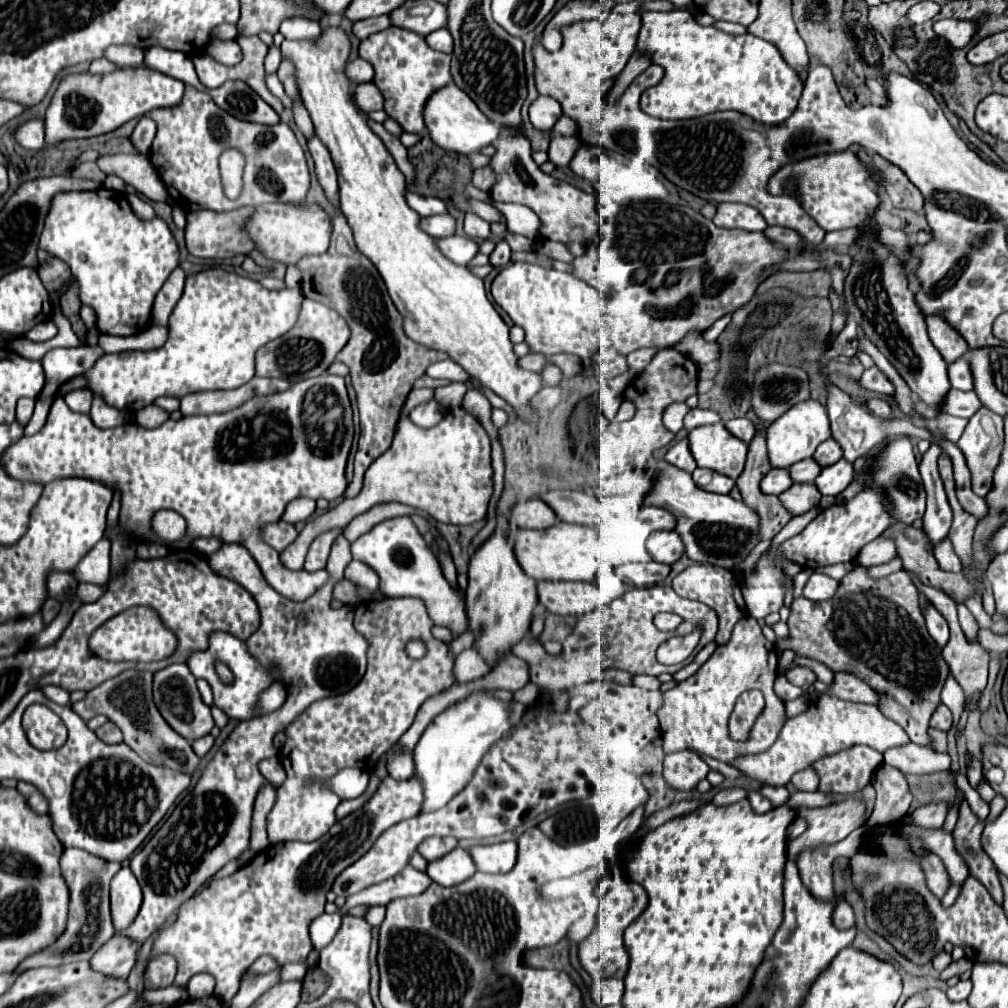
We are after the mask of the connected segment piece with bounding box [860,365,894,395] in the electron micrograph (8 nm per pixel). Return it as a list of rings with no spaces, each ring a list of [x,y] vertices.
[[[876,365],[870,367],[870,369],[866,369],[862,373],[860,383],[862,383],[862,387],[872,389],[876,393],[886,393],[886,395],[892,395],[894,393],[894,385],[890,381],[886,381],[886,375]]]

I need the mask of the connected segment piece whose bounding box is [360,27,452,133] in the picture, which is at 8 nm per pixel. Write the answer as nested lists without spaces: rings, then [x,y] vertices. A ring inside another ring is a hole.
[[[384,29],[370,35],[360,43],[360,57],[372,63],[376,75],[374,83],[384,95],[384,111],[396,119],[404,131],[424,131],[424,105],[432,93],[452,83],[450,77],[450,55],[434,51],[426,45],[426,39],[408,29]]]

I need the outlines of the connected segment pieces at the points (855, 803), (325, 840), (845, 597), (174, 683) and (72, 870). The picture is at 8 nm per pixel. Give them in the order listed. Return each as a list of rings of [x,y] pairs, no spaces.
[[[848,797],[840,803],[806,809],[800,807],[798,815],[808,821],[808,831],[798,839],[788,843],[788,859],[796,861],[798,853],[804,849],[816,849],[820,845],[834,845],[848,837],[854,829],[858,829],[864,815],[864,801],[856,797]]]
[[[386,777],[380,783],[380,789],[372,795],[372,799],[360,807],[358,811],[350,813],[348,817],[340,819],[320,841],[312,843],[276,843],[268,849],[260,851],[252,861],[242,865],[236,873],[212,881],[206,889],[202,889],[198,895],[194,895],[190,901],[186,901],[180,907],[178,919],[166,927],[154,941],[150,959],[154,959],[160,953],[168,953],[178,963],[178,973],[174,977],[174,987],[186,987],[190,977],[196,973],[208,973],[216,979],[214,995],[222,999],[224,1003],[230,1001],[238,993],[238,985],[242,975],[248,971],[248,967],[262,955],[272,957],[280,967],[286,963],[300,963],[306,961],[312,943],[308,937],[308,925],[312,919],[324,913],[326,895],[334,885],[334,879],[356,859],[360,859],[374,841],[392,825],[410,819],[418,815],[418,809],[422,805],[422,787],[416,781],[416,777],[408,781],[394,781],[392,777]]]
[[[856,567],[840,581],[832,603],[814,603],[804,597],[794,599],[788,617],[790,637],[778,639],[776,647],[818,659],[828,669],[862,677],[862,681],[882,693],[882,701],[878,701],[880,711],[896,721],[912,743],[932,749],[932,737],[928,735],[930,717],[940,705],[948,665],[942,649],[926,633],[918,599],[920,595],[906,571],[874,581],[866,575],[864,567]]]
[[[174,663],[158,673],[154,673],[154,703],[160,711],[160,715],[166,719],[166,723],[180,733],[182,737],[186,737],[190,743],[196,741],[198,737],[204,737],[212,731],[214,727],[214,719],[210,715],[210,707],[202,703],[200,693],[196,689],[196,679],[190,673],[190,669],[182,663]]]
[[[70,847],[70,849],[64,849],[60,867],[70,887],[70,917],[68,917],[66,933],[46,951],[40,951],[28,957],[26,961],[22,961],[18,965],[20,971],[32,969],[32,967],[58,967],[72,961],[88,961],[114,935],[114,923],[110,913],[110,881],[122,865],[118,861],[106,861],[82,849]]]

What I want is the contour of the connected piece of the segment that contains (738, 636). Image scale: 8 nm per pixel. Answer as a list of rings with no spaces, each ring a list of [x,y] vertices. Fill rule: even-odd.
[[[742,617],[742,621],[738,621],[726,645],[720,645],[692,677],[680,681],[674,689],[664,693],[664,707],[658,711],[664,753],[668,755],[668,753],[692,749],[696,753],[718,759],[722,763],[732,763],[738,757],[758,755],[770,749],[782,725],[788,719],[784,711],[784,703],[772,691],[776,669],[778,669],[778,657],[776,657],[774,643],[770,643],[762,635],[758,621],[754,621],[752,617]],[[746,689],[762,691],[766,695],[766,707],[764,713],[758,717],[750,739],[746,743],[736,743],[728,737],[728,717],[734,709],[736,699]]]

